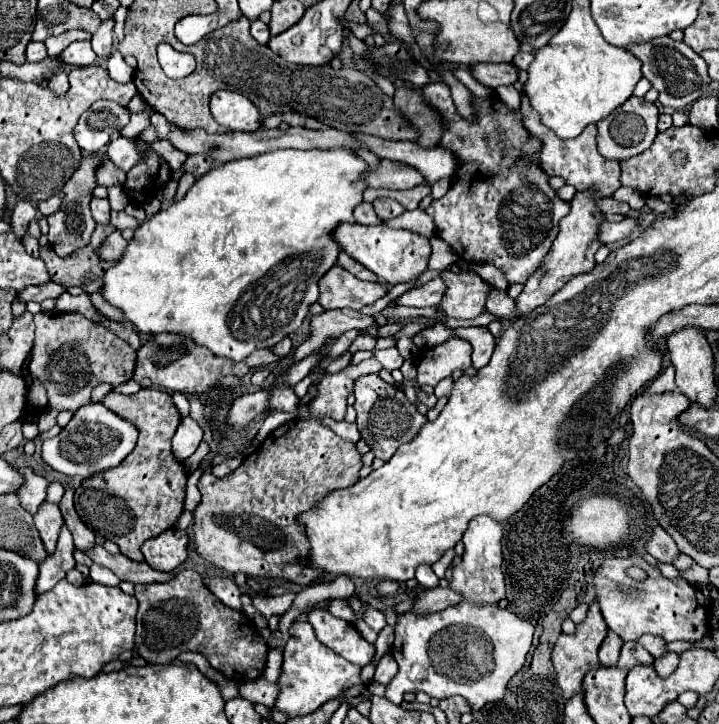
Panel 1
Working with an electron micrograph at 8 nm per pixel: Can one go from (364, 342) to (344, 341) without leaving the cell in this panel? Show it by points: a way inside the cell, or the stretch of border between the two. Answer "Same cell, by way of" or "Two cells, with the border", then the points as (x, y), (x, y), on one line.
Two cells, with the border (349, 351), (351, 344), (357, 339), (357, 336), (360, 336), (362, 333)

